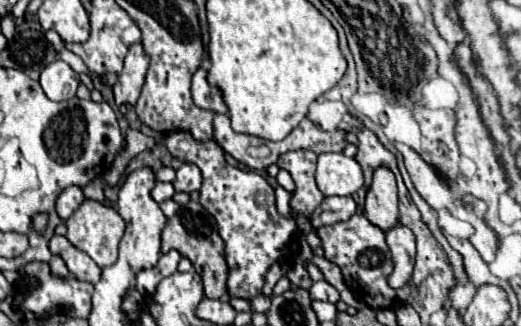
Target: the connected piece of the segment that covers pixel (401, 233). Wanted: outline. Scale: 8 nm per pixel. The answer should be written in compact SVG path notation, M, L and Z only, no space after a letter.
M397 222L391 230L387 230L387 244L393 254L395 270L387 278L389 286L393 288L403 288L413 274L413 264L415 264L415 236L411 228L403 226Z

